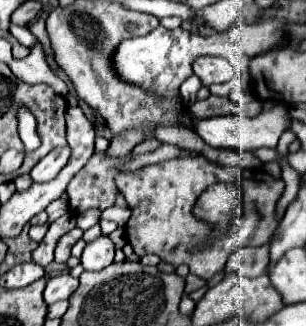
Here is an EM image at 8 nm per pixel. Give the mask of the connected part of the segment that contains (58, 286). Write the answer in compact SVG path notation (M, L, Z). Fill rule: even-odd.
M61 274L61 276L53 276L47 280L47 288L45 288L45 302L53 304L59 300L67 300L75 288L79 286L79 280L69 276L69 274Z

